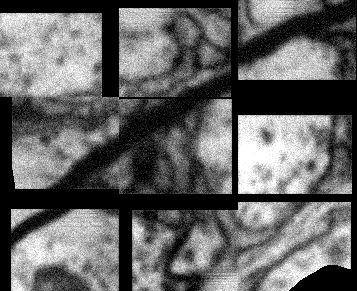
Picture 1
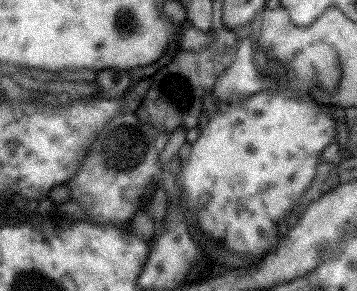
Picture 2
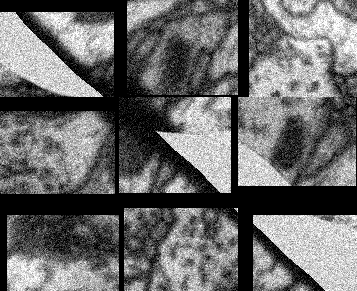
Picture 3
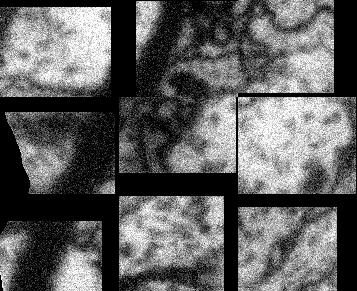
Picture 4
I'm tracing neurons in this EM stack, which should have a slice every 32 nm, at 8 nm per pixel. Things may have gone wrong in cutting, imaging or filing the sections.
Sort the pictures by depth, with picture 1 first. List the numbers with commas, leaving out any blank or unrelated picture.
1, 2, 4, 3

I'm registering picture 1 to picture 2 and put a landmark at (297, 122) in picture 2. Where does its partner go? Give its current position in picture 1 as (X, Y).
(308, 58)

